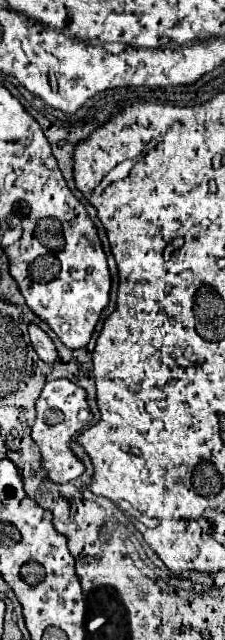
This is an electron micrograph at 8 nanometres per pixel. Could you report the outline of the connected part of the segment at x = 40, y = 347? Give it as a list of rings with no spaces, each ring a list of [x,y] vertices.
[[[36,323],[28,325],[28,333],[30,333],[30,341],[32,341],[32,347],[38,353],[38,357],[48,365],[56,363],[58,351],[56,351],[54,341],[48,337],[48,333],[44,333]]]

